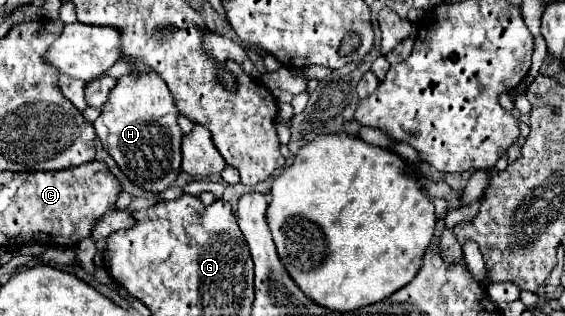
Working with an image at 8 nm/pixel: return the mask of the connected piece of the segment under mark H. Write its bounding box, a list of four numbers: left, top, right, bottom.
[94,72,182,192]

